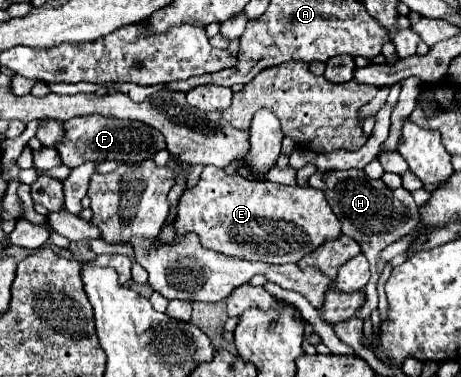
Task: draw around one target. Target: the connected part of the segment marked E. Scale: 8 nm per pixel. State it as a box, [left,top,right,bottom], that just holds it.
[173,165,341,265]

